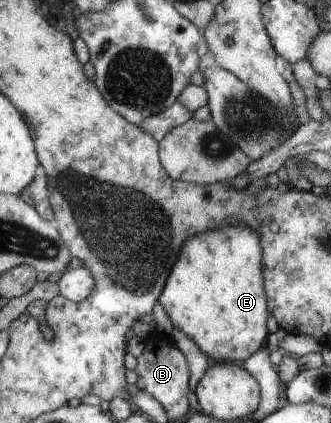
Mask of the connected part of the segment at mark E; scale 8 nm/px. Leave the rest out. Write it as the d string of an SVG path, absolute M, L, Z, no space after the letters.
M244 224L214 228L213 230L192 236L187 241L184 241L184 253L180 253L180 259L176 260L174 267L171 269L171 275L168 276L163 293L159 297L159 302L164 307L164 311L169 315L173 325L194 339L195 344L207 355L211 362L242 363L257 349L263 348L262 343L264 343L264 339L268 335L266 319L268 319L268 308L270 306L267 304L267 290L263 284L264 279L262 279L262 261L260 259L263 257L263 246L260 247L260 243L262 242L260 241L259 233L256 233L255 230Z

